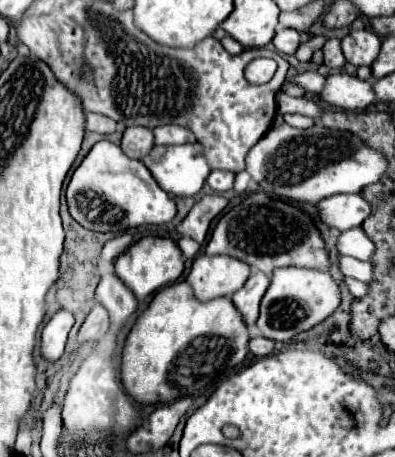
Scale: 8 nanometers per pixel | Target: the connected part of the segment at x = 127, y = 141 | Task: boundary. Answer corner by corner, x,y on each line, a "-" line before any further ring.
126,127
120,147
128,157
144,159
154,147
154,131
150,127

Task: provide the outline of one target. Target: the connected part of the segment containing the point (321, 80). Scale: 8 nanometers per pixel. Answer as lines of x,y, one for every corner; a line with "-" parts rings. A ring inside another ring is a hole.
306,71
302,75
296,75
294,79
286,79
290,83
298,83
300,87
304,87
308,93
322,93
320,89
324,89
324,83
326,83
326,77
322,77
318,71

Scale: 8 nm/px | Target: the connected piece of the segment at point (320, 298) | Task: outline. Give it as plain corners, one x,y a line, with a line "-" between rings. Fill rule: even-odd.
280,267
274,269
270,279
270,289
262,297
258,333
272,341
290,341
302,331
312,329
314,325
328,319
340,305
342,295
340,287
328,271
304,269
304,267

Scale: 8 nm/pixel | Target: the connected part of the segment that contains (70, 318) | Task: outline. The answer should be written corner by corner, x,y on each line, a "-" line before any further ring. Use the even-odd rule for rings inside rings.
60,309
42,329
42,341
40,341
40,351
46,359
56,361
64,353
66,337
74,325
74,315
66,309

